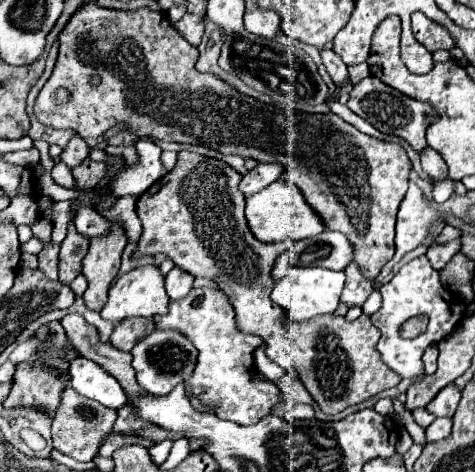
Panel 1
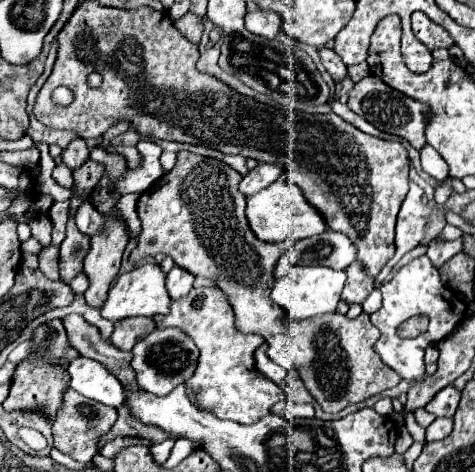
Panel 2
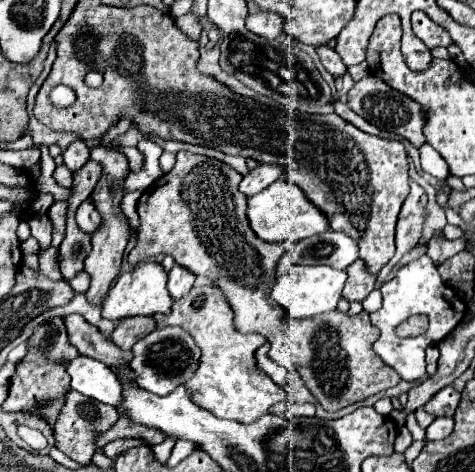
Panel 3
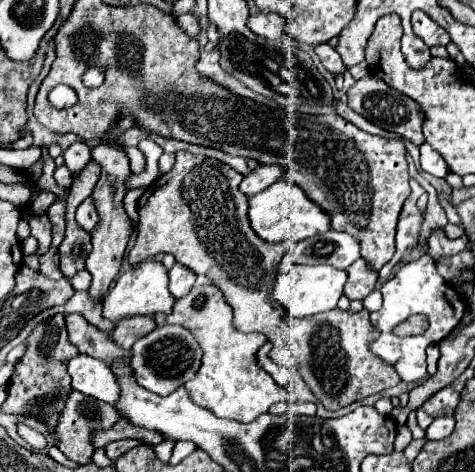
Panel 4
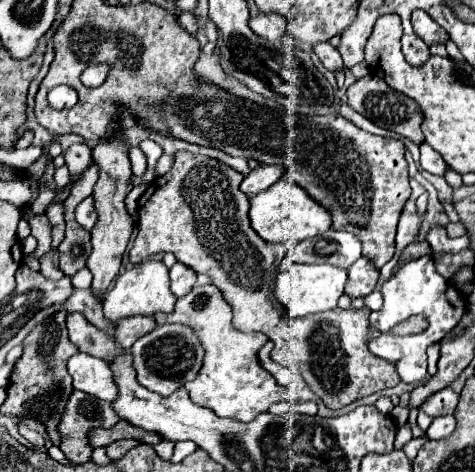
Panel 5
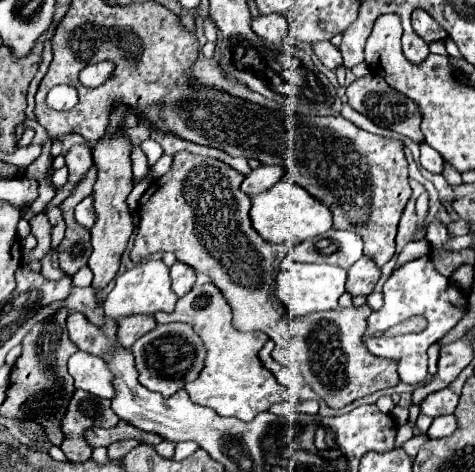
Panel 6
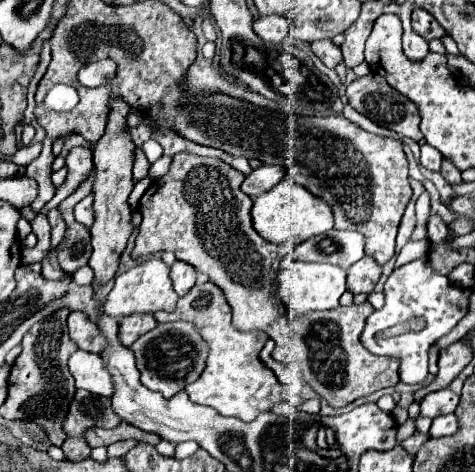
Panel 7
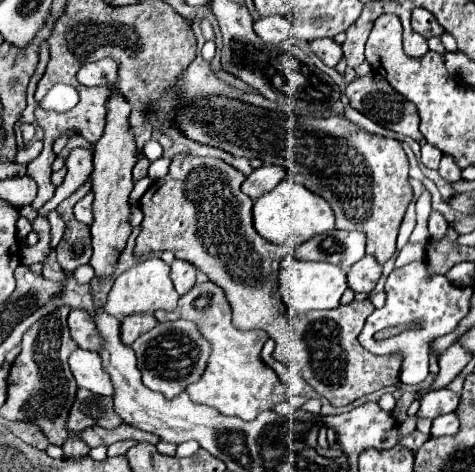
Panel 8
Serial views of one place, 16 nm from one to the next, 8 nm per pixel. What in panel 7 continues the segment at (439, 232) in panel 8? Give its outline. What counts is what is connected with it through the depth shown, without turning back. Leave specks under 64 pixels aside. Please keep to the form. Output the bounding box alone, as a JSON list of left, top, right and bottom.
[428,214,448,244]

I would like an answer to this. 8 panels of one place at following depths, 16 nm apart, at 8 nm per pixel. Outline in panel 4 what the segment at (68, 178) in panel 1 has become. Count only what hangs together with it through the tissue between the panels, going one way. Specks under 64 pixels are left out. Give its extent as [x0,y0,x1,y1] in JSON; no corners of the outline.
[54,166,72,188]

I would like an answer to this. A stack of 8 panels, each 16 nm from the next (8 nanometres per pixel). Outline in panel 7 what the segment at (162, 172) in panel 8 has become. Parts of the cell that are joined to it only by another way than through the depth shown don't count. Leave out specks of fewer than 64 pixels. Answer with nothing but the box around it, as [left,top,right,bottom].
[150,156,172,178]

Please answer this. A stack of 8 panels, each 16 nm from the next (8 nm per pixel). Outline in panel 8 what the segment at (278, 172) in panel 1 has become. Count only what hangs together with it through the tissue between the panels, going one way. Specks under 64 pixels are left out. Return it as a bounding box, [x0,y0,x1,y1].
[242,166,286,200]

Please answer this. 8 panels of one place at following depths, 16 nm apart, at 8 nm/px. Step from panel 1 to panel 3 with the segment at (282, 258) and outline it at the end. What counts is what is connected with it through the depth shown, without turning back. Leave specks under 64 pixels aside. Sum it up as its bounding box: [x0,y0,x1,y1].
[276,230,358,276]

